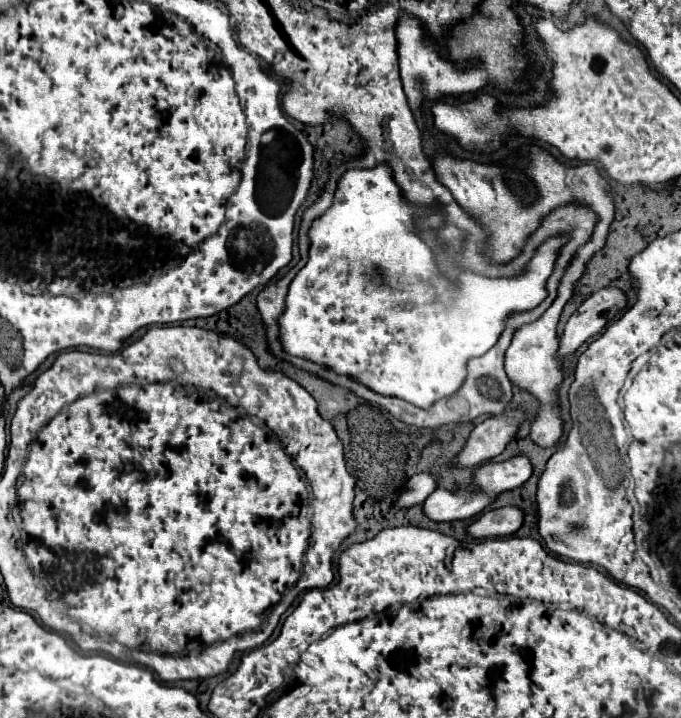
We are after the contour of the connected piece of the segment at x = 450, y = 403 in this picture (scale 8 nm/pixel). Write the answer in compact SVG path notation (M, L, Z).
M540 308L536 310L530 310L530 312L522 312L518 316L514 316L508 324L508 328L504 330L504 334L500 336L498 344L488 350L484 356L480 358L472 358L468 362L468 378L466 382L462 384L462 388L452 394L450 398L442 398L438 400L432 408L428 410L422 410L422 408L416 408L404 400L398 400L398 398L384 398L384 396L378 396L376 392L372 390L364 390L364 392L354 392L358 398L370 402L370 404L376 404L376 406L382 406L384 410L388 410L394 418L398 418L400 422L408 424L408 426L418 426L418 428L438 428L438 426L444 426L444 424L454 424L454 422L472 422L484 414L488 416L496 416L496 414L502 414L510 400L512 400L512 382L508 380L506 372L504 372L504 352L508 350L510 342L512 342L512 336L514 336L514 330L518 330L520 326L524 324L530 324L534 320L538 320L544 312Z

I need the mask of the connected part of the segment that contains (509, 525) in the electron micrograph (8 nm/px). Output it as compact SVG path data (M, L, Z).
M504 506L484 512L474 524L468 526L468 534L474 538L512 536L522 524L524 524L524 512L516 506Z

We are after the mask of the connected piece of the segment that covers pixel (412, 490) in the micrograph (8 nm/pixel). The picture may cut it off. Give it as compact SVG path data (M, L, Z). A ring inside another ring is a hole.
M430 472L416 474L408 480L406 490L400 494L398 506L408 508L408 506L414 506L414 504L422 504L428 498L428 494L432 494L434 490L436 490L436 478Z

